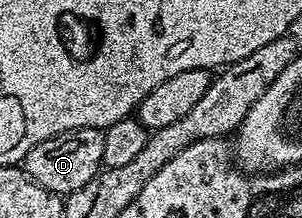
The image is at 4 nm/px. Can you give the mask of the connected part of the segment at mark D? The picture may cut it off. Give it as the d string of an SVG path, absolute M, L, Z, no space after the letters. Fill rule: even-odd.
M96 128L82 130L65 130L62 134L52 136L40 144L36 144L22 159L21 169L26 171L40 188L53 194L67 195L84 188L88 180L92 180L103 169L104 133Z

